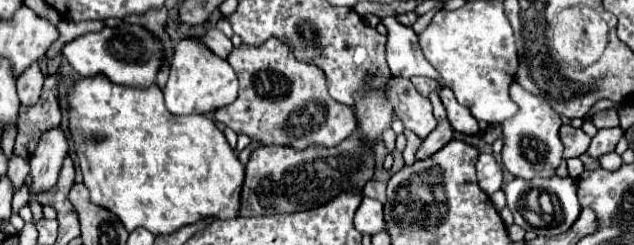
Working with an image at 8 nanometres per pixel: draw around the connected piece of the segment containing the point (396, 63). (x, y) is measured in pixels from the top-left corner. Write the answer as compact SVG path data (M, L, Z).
M384 17L382 23L388 29L388 43L386 43L386 59L392 75L396 77L412 77L412 75L426 75L434 77L440 87L444 85L438 77L436 69L426 61L422 55L418 35L412 27L402 25L396 17Z

